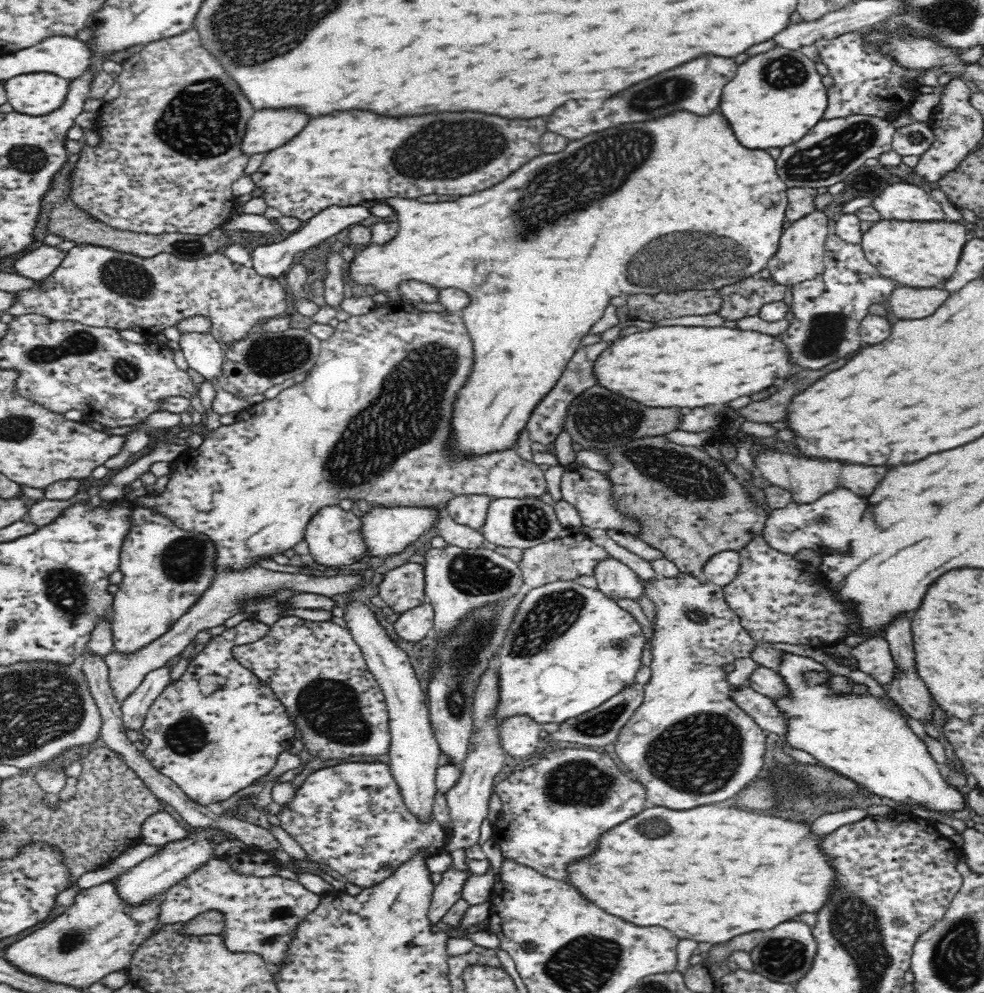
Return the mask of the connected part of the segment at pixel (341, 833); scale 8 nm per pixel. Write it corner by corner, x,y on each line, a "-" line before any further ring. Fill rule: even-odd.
380,761
374,762
374,764
367,764
367,762
364,762
364,764
363,762
350,762
350,764
332,765
331,767
323,767
314,771
308,775
305,781
300,785
293,801
279,813
279,819
281,827
302,846
304,852
312,862
336,870
340,876
344,876
345,881
352,882
352,884
356,884
356,886
361,886
362,888
370,888
376,886
376,884
380,884
385,878
388,878
402,862
406,862
412,854
416,854
418,848
427,848
432,855
436,855
443,851
449,839
445,830
436,823
436,820
432,819
431,823
422,823
422,821
416,819
410,811
406,810
406,805
404,805
402,795
400,794
400,787
398,787
398,783
394,780
390,767

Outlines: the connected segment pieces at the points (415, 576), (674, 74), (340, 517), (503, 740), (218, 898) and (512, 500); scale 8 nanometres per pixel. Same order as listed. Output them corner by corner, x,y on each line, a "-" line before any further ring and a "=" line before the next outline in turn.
409,561
389,570
378,585
379,596
392,608
403,613
425,601
424,567
=
706,54
678,68
662,72
650,80
634,84
618,92
614,98
568,102
548,118
548,130
560,136
566,136
570,140
580,140
592,132
600,132
600,130
614,128
620,124
630,124
630,122
648,122
648,120
668,116
680,110
694,112
698,116
708,116
720,104
722,88
736,76
736,68
738,64
734,62
734,58
=
340,506
324,507
314,515
305,530
309,555
313,564
322,564
328,568
342,568
354,562
364,562
369,556
365,536
362,534
362,519
356,511
345,511
=
520,715
506,719
500,728
499,743
504,752
512,758
528,758
536,750
536,746
542,744
540,738
540,725
534,723
530,717
=
218,856
208,858
206,864
190,870
184,880
176,882
165,894
160,911
161,927
188,922
205,912
216,911
222,915
220,935
224,947
234,953
250,952
262,956
273,973
289,963
290,945
298,925
318,908
323,897
278,874
254,876
238,872
226,858
=
540,496
492,498
480,531
485,536
487,545
521,549
548,542
565,532
558,520
554,504
546,504
540,499

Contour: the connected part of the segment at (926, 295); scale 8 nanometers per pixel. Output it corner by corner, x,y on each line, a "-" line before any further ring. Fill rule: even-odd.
895,287
890,294
890,306
892,312
902,320
914,320
914,318
926,318
934,314
948,298
950,294
946,290
938,288
910,288

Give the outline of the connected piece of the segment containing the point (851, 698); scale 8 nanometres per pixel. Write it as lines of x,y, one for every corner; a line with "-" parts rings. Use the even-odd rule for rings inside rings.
782,651
777,673
783,678
787,692
770,699
778,707
778,711
786,717
788,732
786,732
786,738
784,736
782,738
786,740
786,744
800,750
801,753
812,754
820,764
838,770
844,776
868,788
873,794
895,801
896,807
899,807
902,812
917,807
953,812
962,811
965,808
964,796
956,787
944,780
940,765
933,760
924,741
906,724
908,712
906,713
900,705
896,703
894,706
881,705
870,700
870,696
866,698
866,696
856,696
854,692
832,690
828,686
832,678
830,672
824,666
820,666
816,660
806,656
-
818,672
824,678
820,684
818,684

